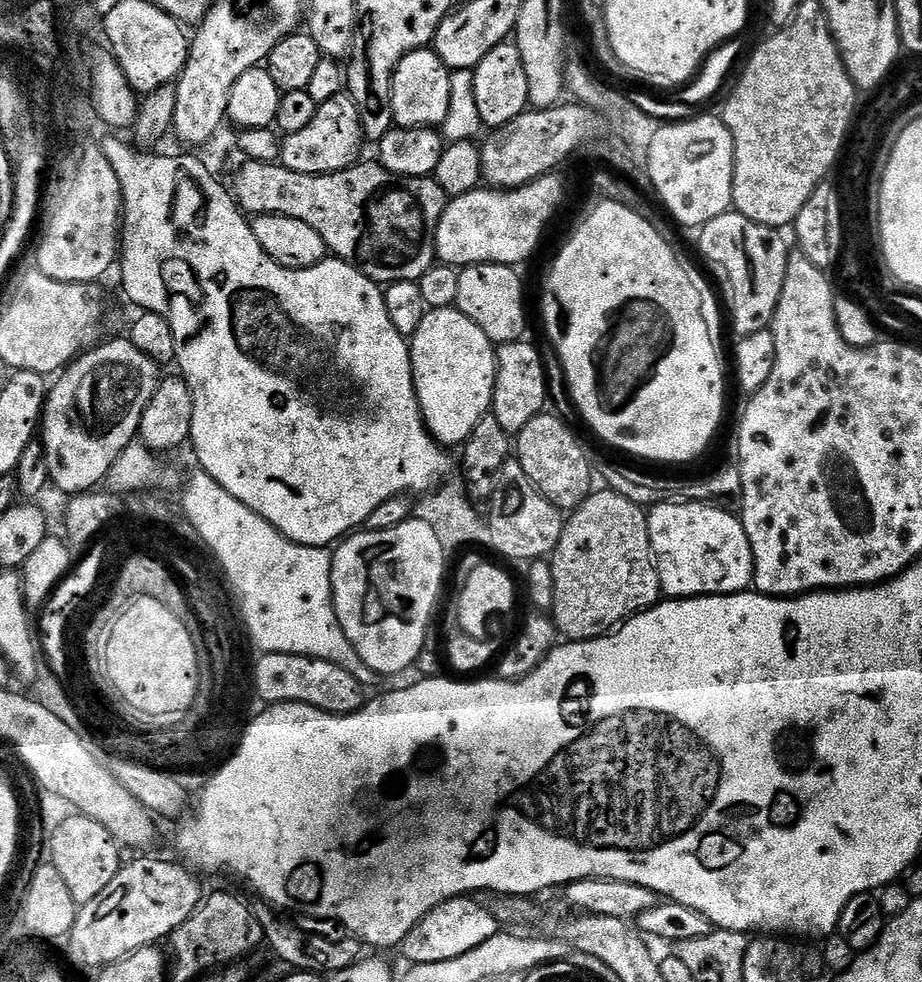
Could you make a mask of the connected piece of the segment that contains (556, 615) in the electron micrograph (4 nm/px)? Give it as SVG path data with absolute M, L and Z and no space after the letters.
M589 491L571 509L572 517L563 521L550 553L553 574L550 616L561 633L591 633L599 629L596 628L599 624L615 616L623 617L627 604L644 600L660 588L642 508L640 512L633 497L603 491Z

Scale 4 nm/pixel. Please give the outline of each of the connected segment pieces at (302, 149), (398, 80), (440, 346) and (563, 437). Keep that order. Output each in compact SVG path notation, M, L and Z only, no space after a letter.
M339 94L318 105L310 122L297 133L283 137L279 163L298 174L330 174L357 163L360 152L360 116L351 98Z
M429 47L404 55L391 80L389 113L397 127L437 127L443 125L449 109L451 71Z
M433 308L425 311L420 317L416 328L410 337L408 346L408 362L412 366L412 388L416 392L416 402L420 407L420 417L441 446L448 444L463 445L469 433L473 430L479 416L486 412L492 402L492 381L490 379L490 357L493 355L492 341L455 308Z
M544 415L529 417L515 433L514 459L522 466L522 474L530 478L530 482L538 490L538 494L542 494L542 498L557 506L568 503L571 505L585 491L588 460L584 457L584 448L576 441L575 434L558 417Z

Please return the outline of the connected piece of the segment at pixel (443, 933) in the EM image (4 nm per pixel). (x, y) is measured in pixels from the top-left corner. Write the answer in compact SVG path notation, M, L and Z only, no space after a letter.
M457 898L447 900L445 904L439 904L427 918L425 918L413 935L406 941L407 963L411 965L424 963L440 963L446 960L454 960L469 954L470 950L475 950L482 946L484 942L493 938L501 931L501 921L491 916L476 898Z

